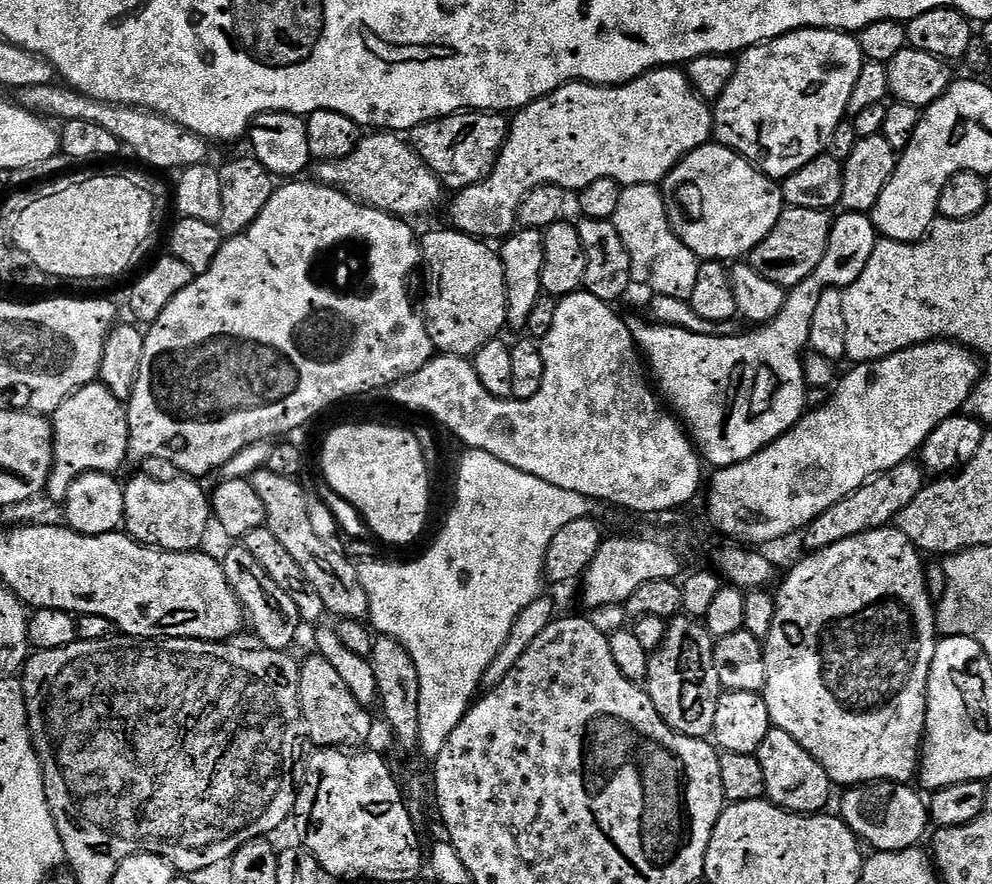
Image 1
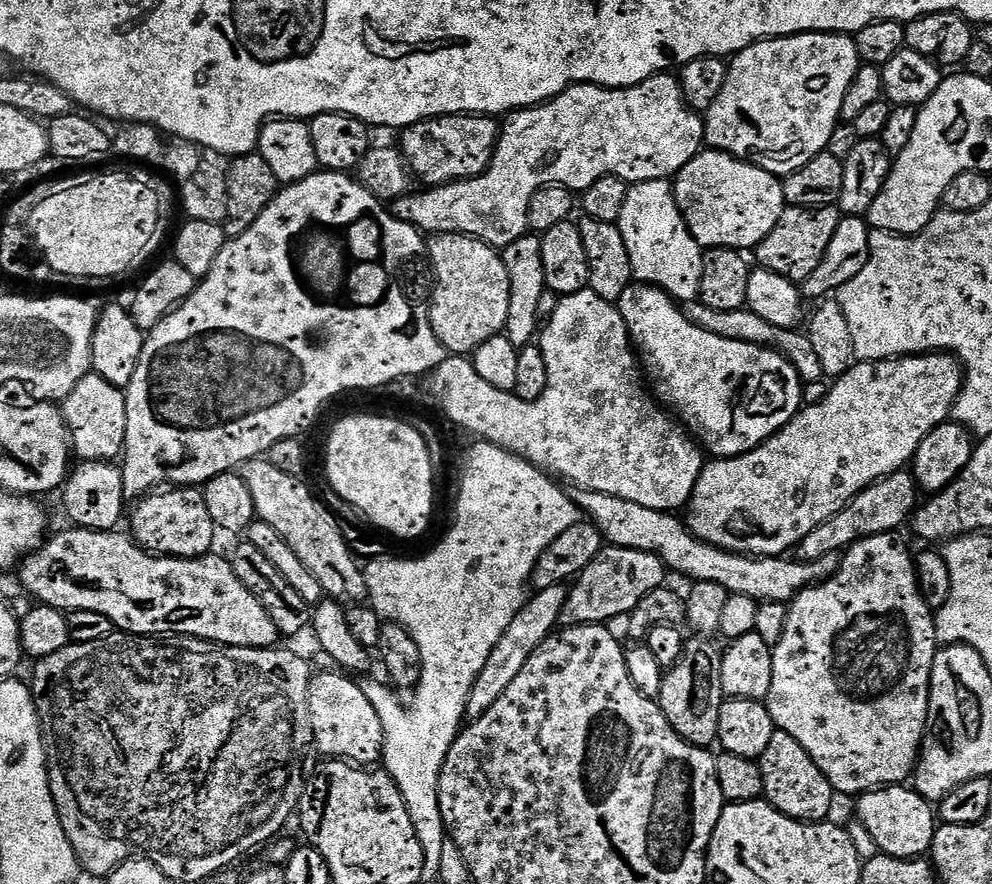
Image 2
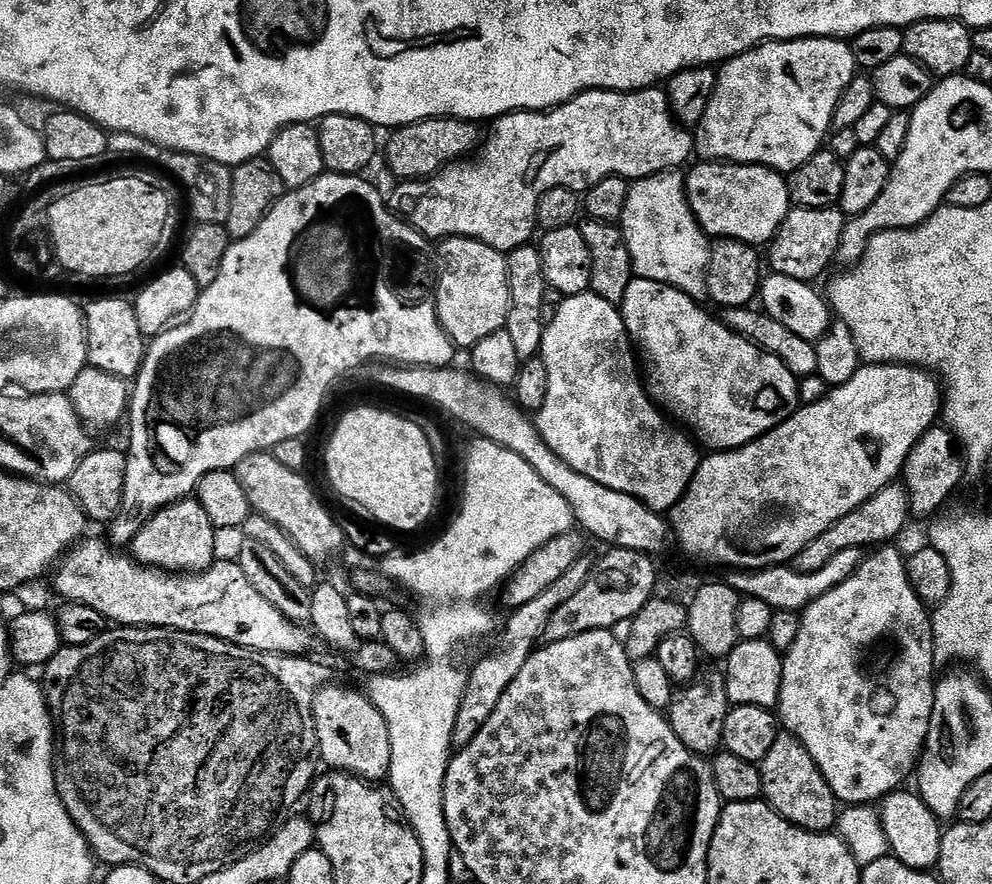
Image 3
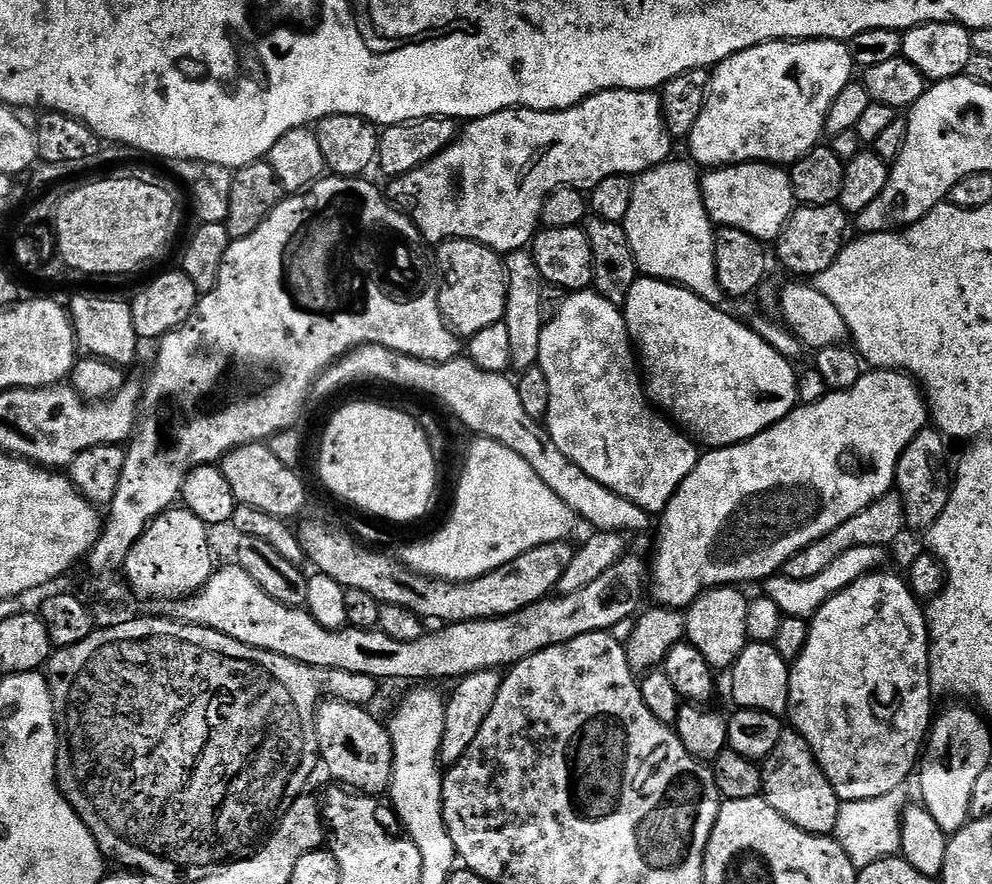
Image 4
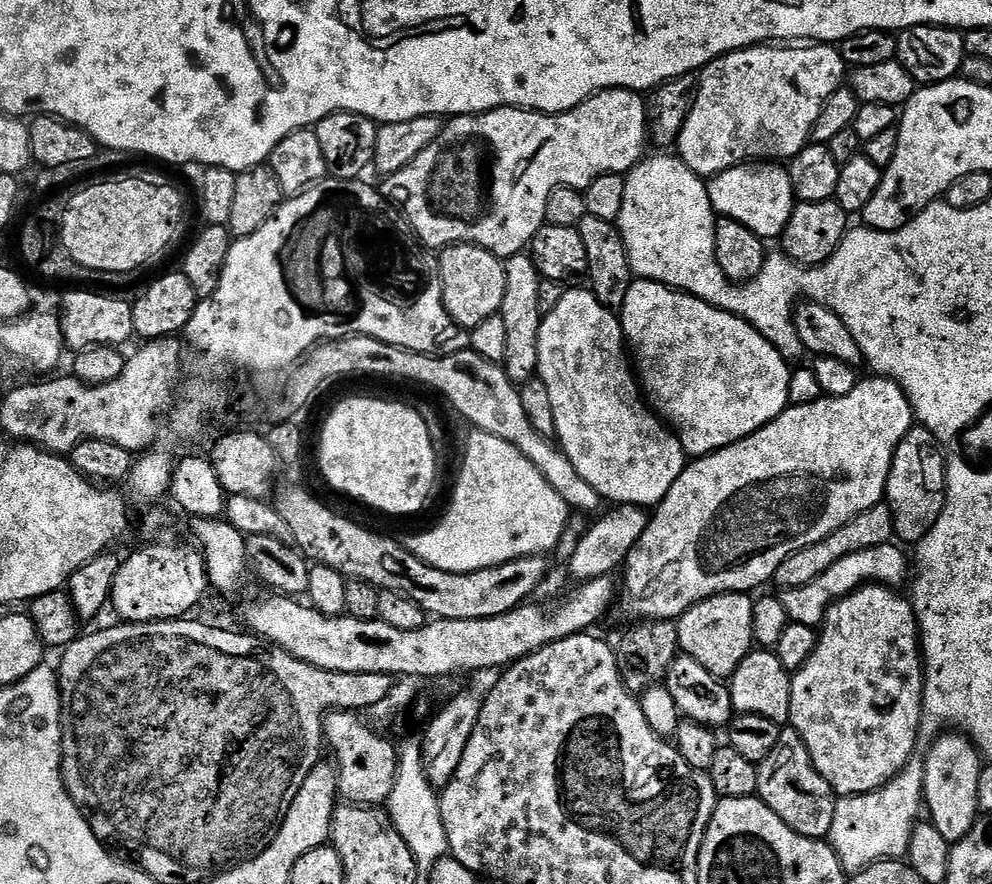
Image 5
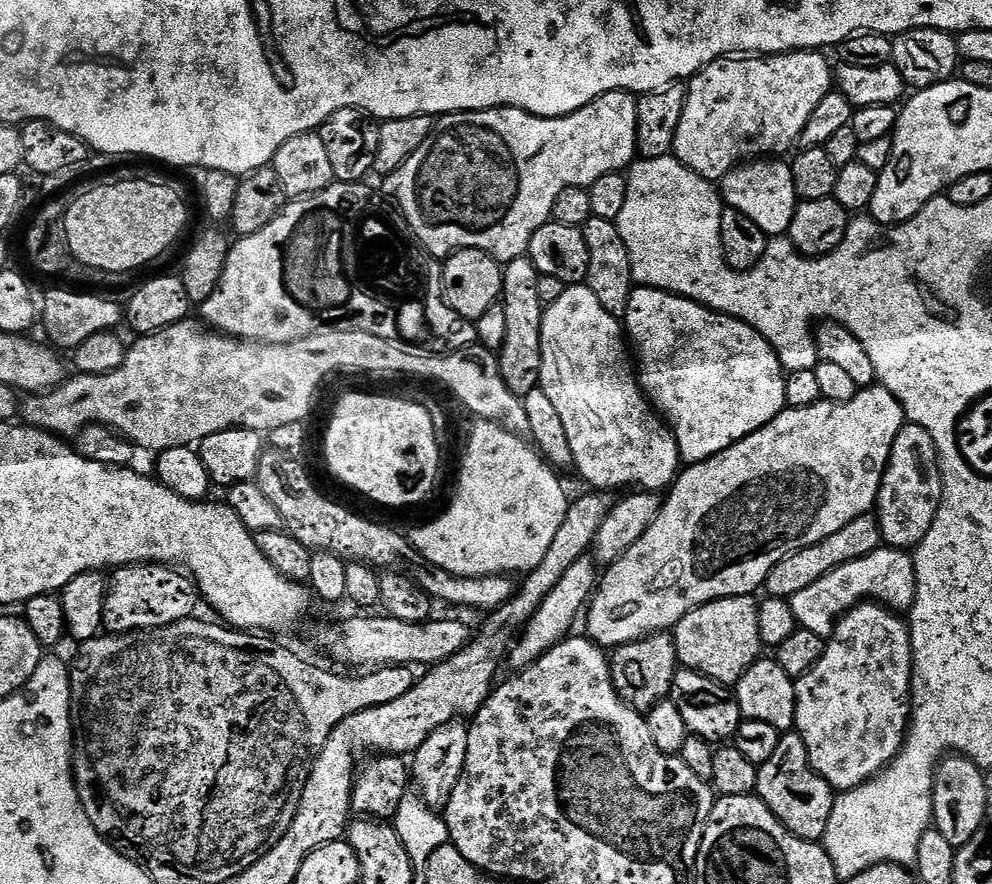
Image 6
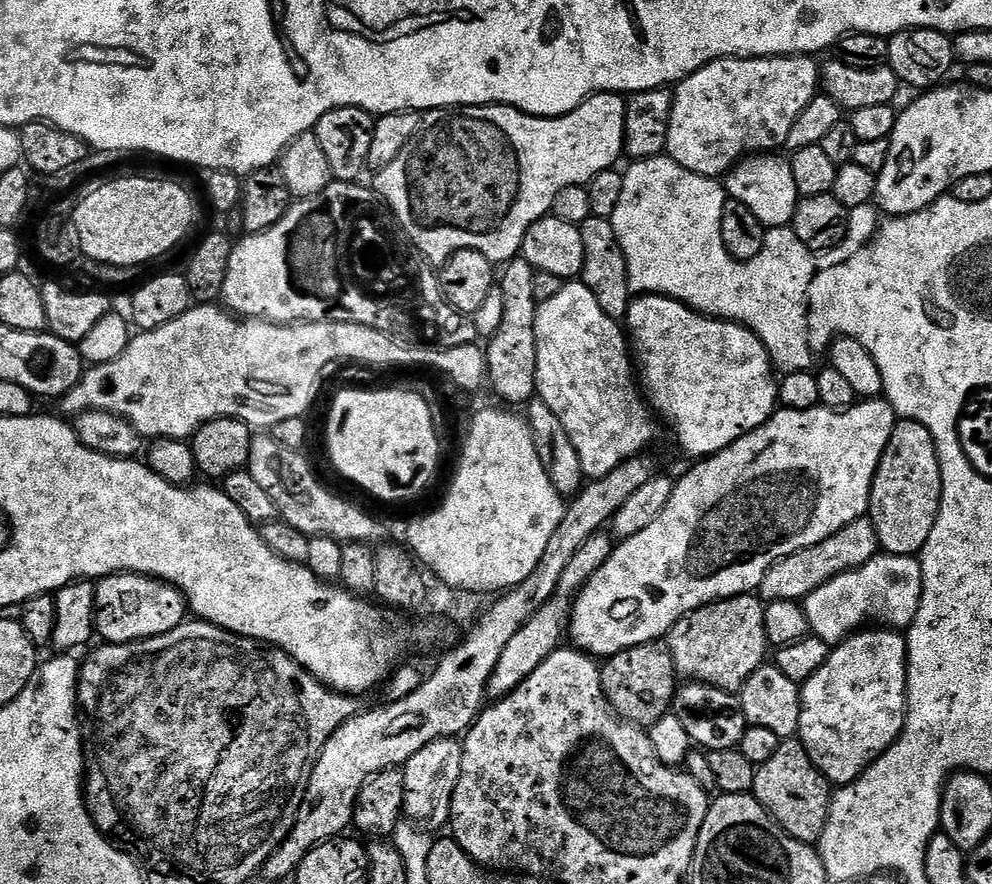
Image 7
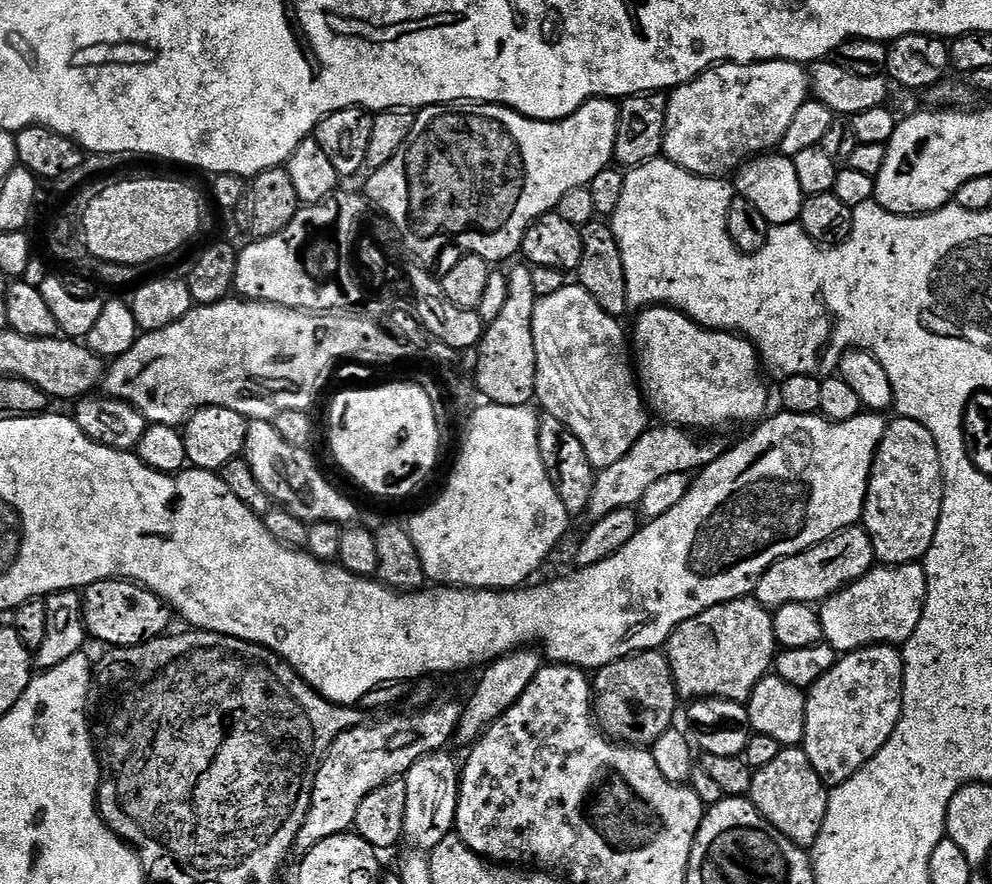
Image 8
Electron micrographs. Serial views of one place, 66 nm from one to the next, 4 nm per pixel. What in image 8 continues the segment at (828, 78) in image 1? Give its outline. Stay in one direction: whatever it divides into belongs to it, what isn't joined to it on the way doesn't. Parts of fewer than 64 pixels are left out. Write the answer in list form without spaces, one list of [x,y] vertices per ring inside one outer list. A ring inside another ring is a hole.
[[[762,60],[758,64],[725,62],[671,89],[667,93],[663,159],[701,178],[724,178],[735,173],[749,157],[771,153],[775,149],[772,147],[791,133],[801,115],[804,99],[810,96],[809,81],[795,76],[795,72],[798,68],[791,60]]]

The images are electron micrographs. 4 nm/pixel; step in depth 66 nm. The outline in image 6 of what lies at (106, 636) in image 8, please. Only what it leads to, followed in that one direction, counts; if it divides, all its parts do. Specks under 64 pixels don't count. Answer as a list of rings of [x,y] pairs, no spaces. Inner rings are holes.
[[[130,564],[117,568],[108,580],[104,628],[112,634],[152,632],[197,615],[198,593],[191,576],[167,564]]]

